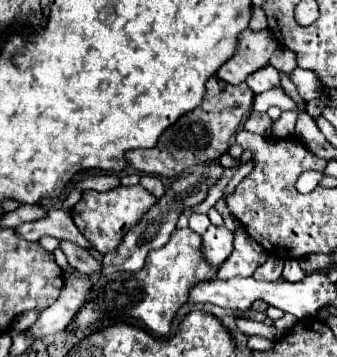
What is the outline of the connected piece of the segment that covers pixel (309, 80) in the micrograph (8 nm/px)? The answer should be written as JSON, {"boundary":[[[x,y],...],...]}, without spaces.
{"boundary":[[[295,68],[291,74],[289,74],[289,78],[291,78],[291,82],[297,86],[297,92],[299,92],[299,96],[305,100],[305,102],[309,102],[309,100],[313,100],[313,98],[319,98],[319,94],[321,94],[321,82],[319,82],[319,78],[311,72],[311,70],[301,70],[301,68]]]}

